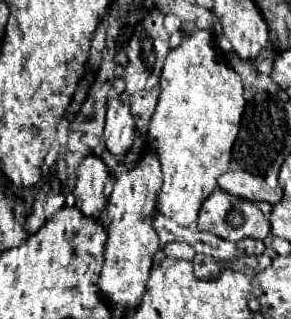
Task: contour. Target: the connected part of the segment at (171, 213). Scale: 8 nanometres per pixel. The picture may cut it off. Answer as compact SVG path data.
M196 29L176 49L170 49L160 77L158 105L150 119L148 133L142 134L141 138L143 142L146 141L148 149L152 149L152 153L158 153L162 165L163 183L158 195L158 211L182 227L196 229L196 217L202 201L218 191L218 177L230 169L232 147L238 137L246 106L242 93L244 87L240 83L240 77L230 67L218 61L218 55L212 47L210 31Z

